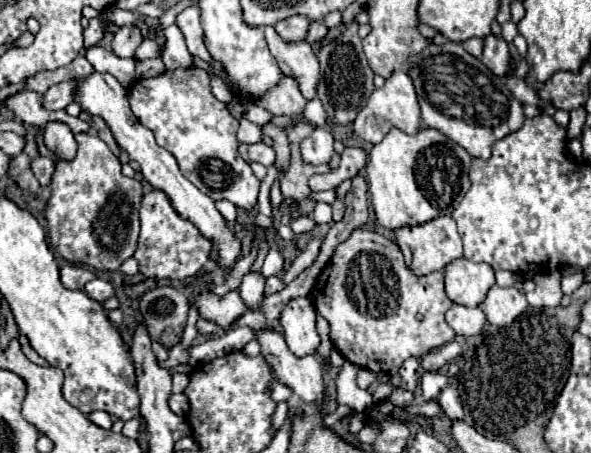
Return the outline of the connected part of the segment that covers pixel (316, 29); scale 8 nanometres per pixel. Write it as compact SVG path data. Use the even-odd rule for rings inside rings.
M314 21L314 23L310 25L310 31L308 31L308 37L306 37L306 41L308 41L308 43L322 41L326 33L328 33L328 27L324 25L324 21Z

